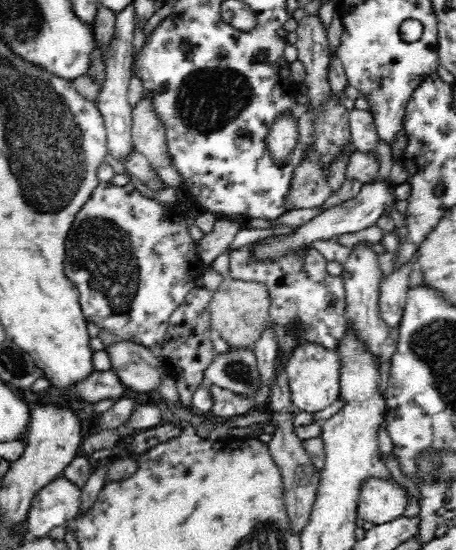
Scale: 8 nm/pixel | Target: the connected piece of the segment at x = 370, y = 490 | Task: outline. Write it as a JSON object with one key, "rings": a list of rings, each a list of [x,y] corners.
{"rings":[[[365,477],[359,483],[357,518],[382,525],[403,516],[406,490],[393,480]]]}

